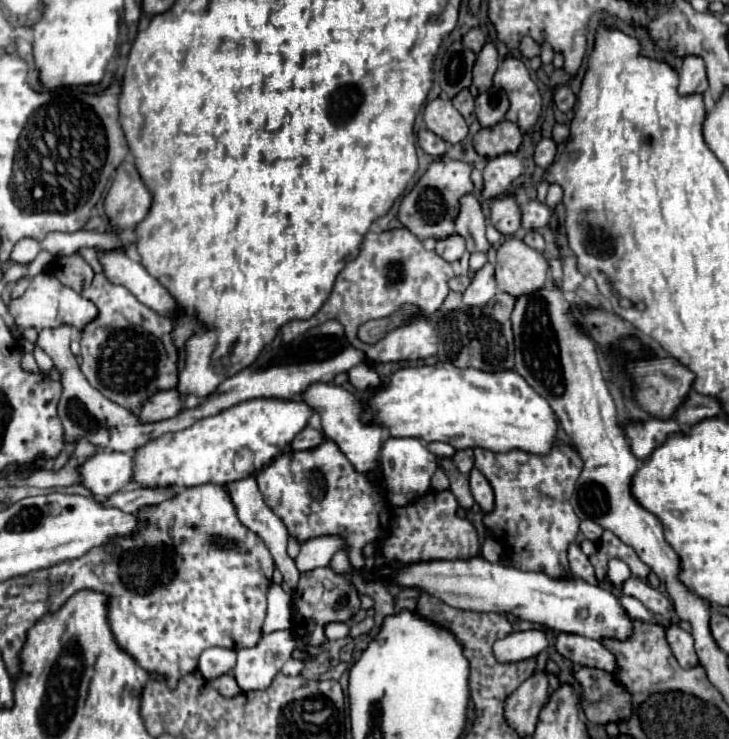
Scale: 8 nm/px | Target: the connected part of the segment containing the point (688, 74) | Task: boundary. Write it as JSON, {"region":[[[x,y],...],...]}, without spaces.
{"region":[[[686,56],[678,76],[680,76],[680,84],[678,84],[678,94],[680,96],[704,94],[708,90],[706,68],[704,68],[702,58],[698,58],[698,56]]]}

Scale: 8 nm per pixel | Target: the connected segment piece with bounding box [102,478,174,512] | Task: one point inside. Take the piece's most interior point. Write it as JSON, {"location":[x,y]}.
{"location":[131,497]}

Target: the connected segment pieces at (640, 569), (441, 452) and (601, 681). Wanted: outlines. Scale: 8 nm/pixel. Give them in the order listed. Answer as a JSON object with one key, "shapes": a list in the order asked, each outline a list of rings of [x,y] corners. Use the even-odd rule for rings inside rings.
{"shapes":[[[[632,550],[632,576],[636,578],[646,578],[650,574],[650,568],[638,558],[638,554]]],[[[432,442],[432,444],[426,444],[428,446],[428,450],[436,456],[436,458],[452,458],[454,454],[456,454],[456,450],[450,446],[450,444],[446,444],[446,442]]],[[[582,666],[574,670],[574,678],[582,690],[580,706],[590,722],[618,722],[618,718],[626,718],[626,714],[630,714],[630,694],[622,694],[622,690],[618,690],[618,682],[614,682],[610,672]]]]}

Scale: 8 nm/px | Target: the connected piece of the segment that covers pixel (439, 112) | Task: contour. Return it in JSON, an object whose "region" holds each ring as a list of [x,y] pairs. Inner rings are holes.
{"region":[[[436,98],[424,108],[424,122],[428,130],[448,144],[458,144],[468,136],[468,124],[450,100]]]}

